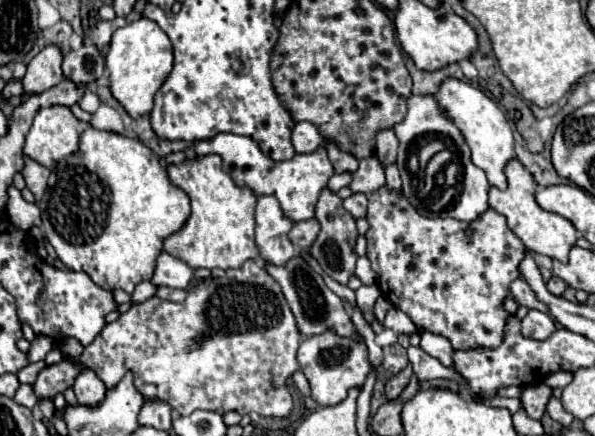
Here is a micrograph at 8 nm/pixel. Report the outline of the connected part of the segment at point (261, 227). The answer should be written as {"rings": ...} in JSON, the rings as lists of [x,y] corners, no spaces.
{"rings":[[[260,196],[256,204],[256,244],[260,256],[270,264],[286,264],[296,254],[296,248],[288,240],[292,220],[282,216],[282,208],[276,196]]]}

